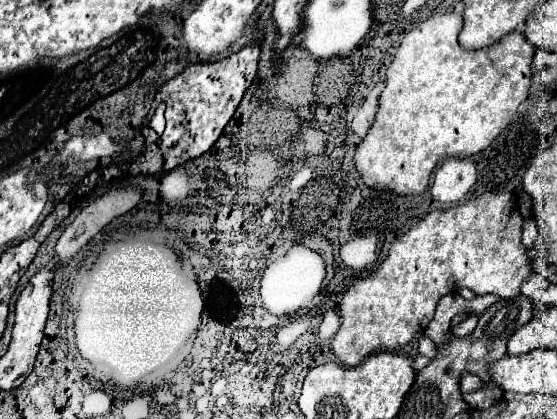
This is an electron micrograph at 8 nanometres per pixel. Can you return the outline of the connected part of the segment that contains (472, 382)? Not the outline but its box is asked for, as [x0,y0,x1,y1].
[459,372,481,392]

